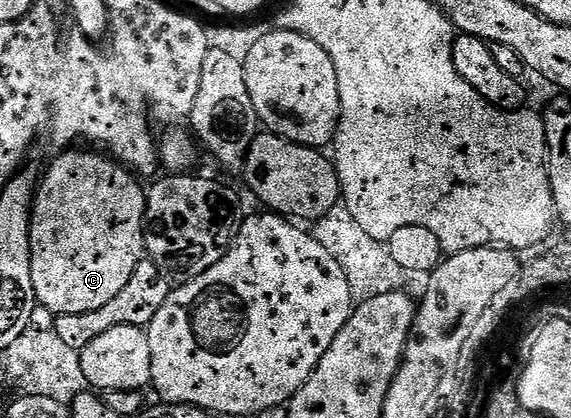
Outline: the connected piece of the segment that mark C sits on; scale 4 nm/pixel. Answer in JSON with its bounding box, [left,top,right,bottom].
[29,150,147,317]

